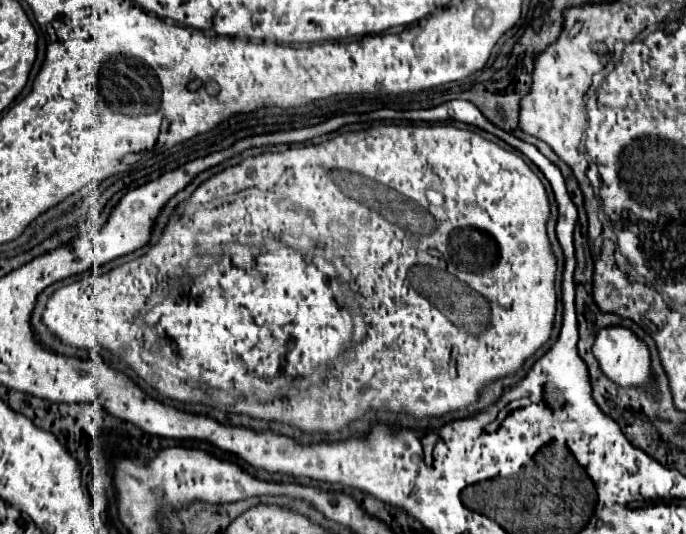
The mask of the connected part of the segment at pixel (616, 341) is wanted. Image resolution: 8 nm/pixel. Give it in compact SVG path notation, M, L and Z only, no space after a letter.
M618 326L618 328L604 328L598 332L596 342L594 342L594 356L600 362L602 372L614 380L620 386L638 386L648 392L656 392L654 388L654 378L650 372L650 352L644 342L640 342L630 330Z

